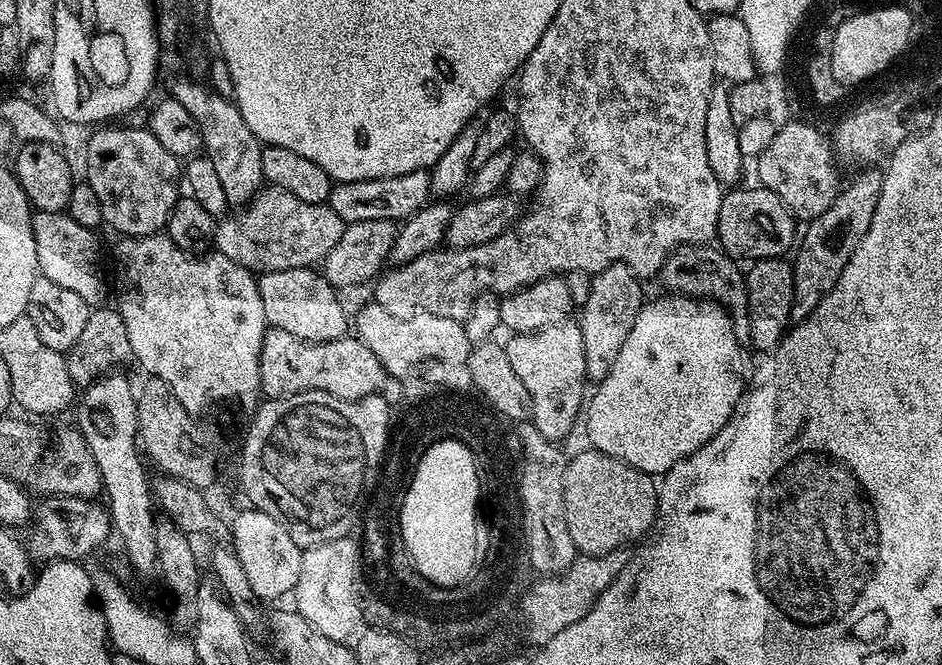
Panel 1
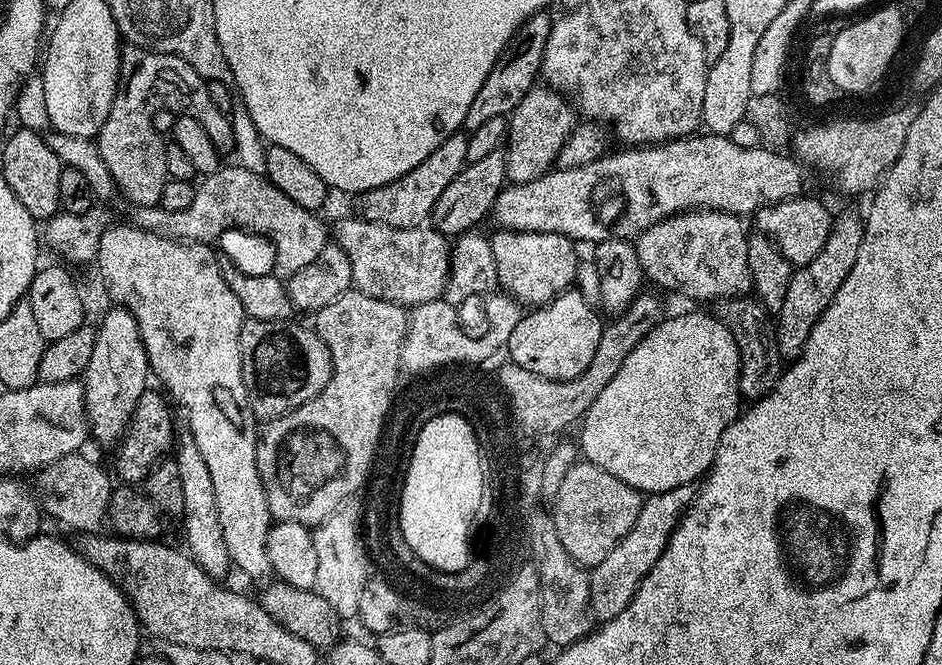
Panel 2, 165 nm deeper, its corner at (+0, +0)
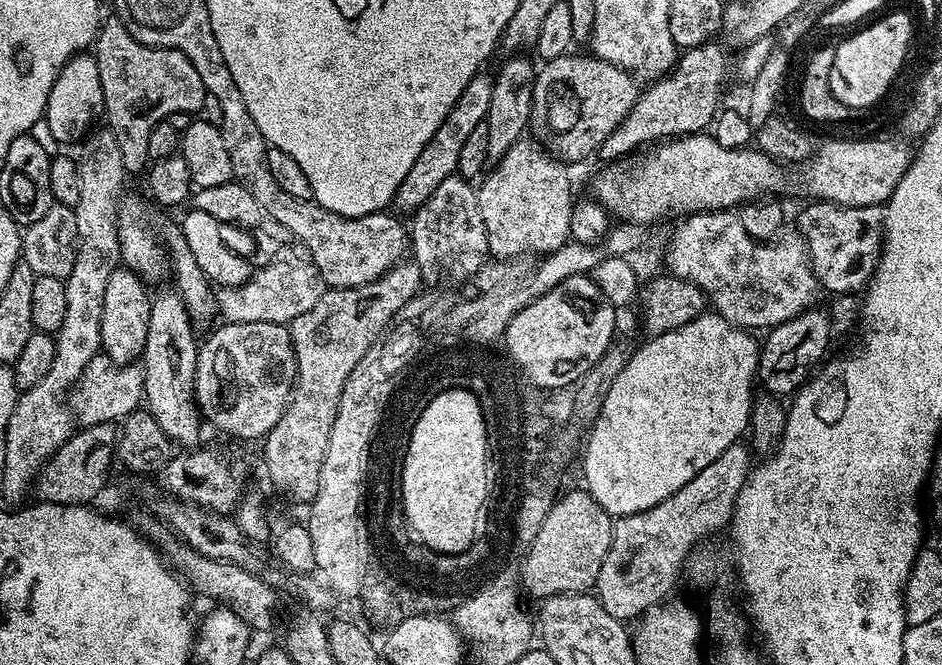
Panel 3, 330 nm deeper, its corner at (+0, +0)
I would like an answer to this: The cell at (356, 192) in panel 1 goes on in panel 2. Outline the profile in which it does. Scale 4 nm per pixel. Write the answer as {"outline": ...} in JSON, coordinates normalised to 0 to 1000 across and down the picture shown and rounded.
{"outline":[[[492,197],[473,208],[473,214],[469,214],[469,220],[465,220],[465,226],[461,226],[461,232],[456,232],[456,238],[444,244],[444,250],[439,250],[439,256],[427,262],[427,268],[423,268],[418,274],[410,274],[410,280],[401,280],[397,286],[381,290],[377,296],[377,323],[383,331],[392,331],[398,337],[419,343],[445,343],[453,338],[461,316],[461,304],[465,304],[465,298],[472,289],[473,280],[478,280],[478,274],[482,274],[482,268],[486,268],[486,262],[497,245],[496,218],[497,206]]]}

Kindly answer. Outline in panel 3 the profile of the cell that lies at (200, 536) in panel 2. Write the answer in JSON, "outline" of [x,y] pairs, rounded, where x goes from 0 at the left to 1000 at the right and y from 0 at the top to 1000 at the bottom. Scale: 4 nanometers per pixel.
{"outline":[[[186,436],[165,441],[159,460],[159,490],[151,537],[155,618],[176,647],[184,669],[203,677],[213,666],[214,627],[208,611],[208,532],[210,510],[204,496],[205,480]]]}

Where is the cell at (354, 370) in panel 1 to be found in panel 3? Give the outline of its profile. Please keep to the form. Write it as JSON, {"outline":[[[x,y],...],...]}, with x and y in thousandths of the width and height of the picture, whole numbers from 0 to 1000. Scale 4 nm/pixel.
{"outline":[[[291,484],[235,486],[230,499],[221,505],[221,513],[211,519],[208,532],[208,611],[218,633],[235,644],[244,656],[255,662],[279,663],[295,629],[310,603],[310,585],[314,580],[314,534],[310,501],[300,487]]]}

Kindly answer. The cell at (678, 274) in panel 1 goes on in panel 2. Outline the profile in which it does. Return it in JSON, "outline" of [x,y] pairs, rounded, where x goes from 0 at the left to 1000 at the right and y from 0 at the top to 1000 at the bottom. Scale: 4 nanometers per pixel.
{"outline":[[[765,448],[759,453],[758,474],[772,490],[786,534],[786,592],[791,603],[808,602],[826,574],[830,537],[824,519],[824,495],[811,459],[798,448]]]}

